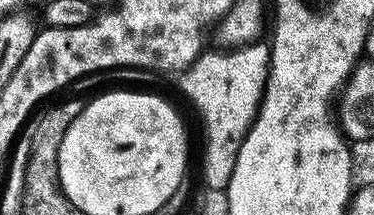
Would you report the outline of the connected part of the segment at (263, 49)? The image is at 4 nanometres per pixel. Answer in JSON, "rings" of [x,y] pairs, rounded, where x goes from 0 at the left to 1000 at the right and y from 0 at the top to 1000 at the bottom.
{"rings":[[[687,186],[604,237],[615,242],[540,247],[479,358],[484,419],[529,512],[545,577],[551,642],[540,726],[540,809],[551,847],[548,870],[559,884],[602,888],[607,847],[618,837],[650,642],[658,637],[660,605],[687,540],[701,437],[711,409],[711,372],[722,340],[722,209],[714,191]]]}

